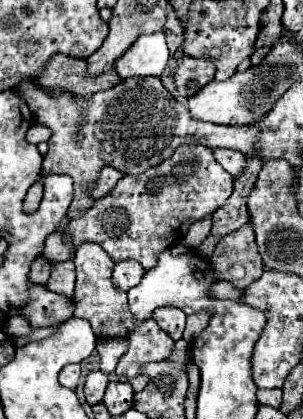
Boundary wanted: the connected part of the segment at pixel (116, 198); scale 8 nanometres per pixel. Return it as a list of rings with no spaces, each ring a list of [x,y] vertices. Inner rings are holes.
[[[181,145],[161,165],[141,175],[125,175],[117,187],[87,211],[85,217],[71,219],[65,235],[52,233],[45,241],[43,256],[51,263],[73,259],[77,245],[93,241],[115,261],[135,259],[143,269],[153,269],[161,251],[179,243],[189,225],[219,209],[233,193],[233,177],[215,161],[213,151],[201,145]]]

